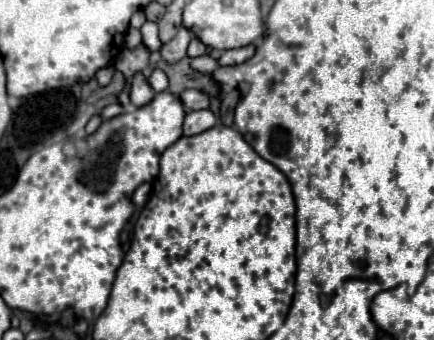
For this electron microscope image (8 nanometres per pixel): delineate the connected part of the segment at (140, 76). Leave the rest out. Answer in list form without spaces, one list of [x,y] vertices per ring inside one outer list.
[[[136,73],[132,77],[132,87],[130,87],[130,101],[134,107],[142,107],[146,103],[150,103],[154,97],[154,91],[146,79],[146,73]]]

